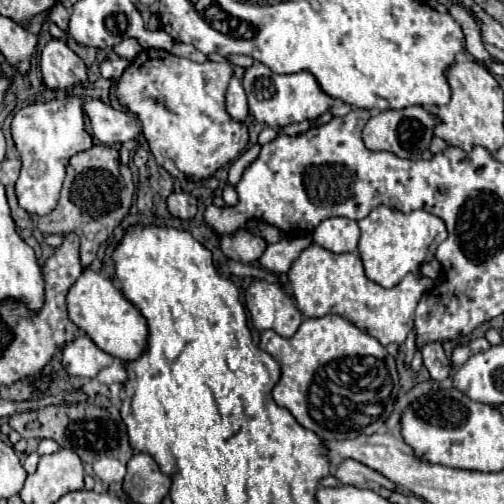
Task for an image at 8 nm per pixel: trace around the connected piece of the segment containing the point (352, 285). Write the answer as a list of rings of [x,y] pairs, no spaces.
[[[311,243],[299,253],[287,271],[287,277],[301,313],[307,317],[323,317],[329,313],[339,315],[375,337],[381,345],[401,345],[405,341],[407,333],[413,329],[415,307],[431,285],[431,281],[423,275],[407,275],[393,289],[385,289],[365,277],[363,263],[357,253],[337,255],[319,247],[317,243]]]

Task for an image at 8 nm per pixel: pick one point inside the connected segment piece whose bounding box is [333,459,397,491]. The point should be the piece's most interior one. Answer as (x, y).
(350, 472)

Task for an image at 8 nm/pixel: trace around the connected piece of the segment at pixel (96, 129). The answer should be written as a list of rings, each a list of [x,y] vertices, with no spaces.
[[[85,97],[83,99],[83,109],[85,115],[91,121],[93,135],[99,143],[103,145],[115,145],[115,143],[125,143],[131,139],[137,139],[141,133],[137,119],[133,119],[129,113],[113,109],[111,105]]]

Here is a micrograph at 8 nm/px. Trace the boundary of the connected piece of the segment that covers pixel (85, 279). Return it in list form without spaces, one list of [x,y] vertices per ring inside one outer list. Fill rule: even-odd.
[[[85,269],[71,285],[67,293],[67,313],[69,319],[81,331],[85,331],[99,349],[121,361],[137,359],[145,351],[147,323],[143,315],[121,295],[121,291],[109,279],[91,269]]]

